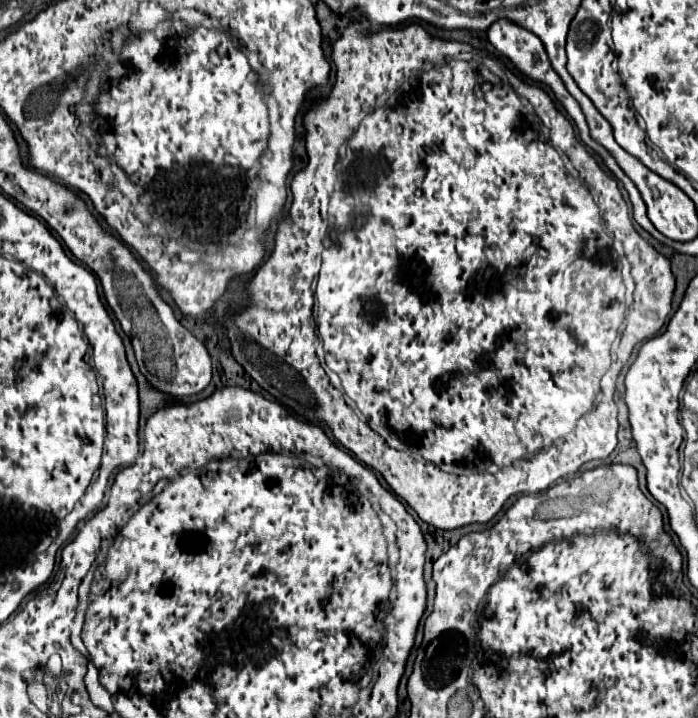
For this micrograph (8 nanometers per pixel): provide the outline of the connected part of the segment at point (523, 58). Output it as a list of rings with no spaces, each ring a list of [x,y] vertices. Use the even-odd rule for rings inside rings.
[[[499,19],[499,21],[495,21],[495,23],[487,29],[487,35],[489,35],[489,41],[493,43],[493,47],[495,47],[497,51],[501,51],[501,55],[505,55],[507,59],[511,59],[511,61],[515,63],[515,67],[521,69],[521,73],[525,73],[525,75],[531,77],[533,81],[539,81],[539,83],[549,85],[549,87],[553,89],[555,97],[567,97],[567,89],[565,89],[561,77],[553,71],[551,61],[549,61],[549,57],[547,57],[547,51],[545,51],[545,45],[541,43],[541,39],[539,39],[535,33],[531,33],[531,31],[527,31],[527,29],[523,29],[523,27],[519,27],[517,23],[513,23],[513,21],[509,21],[509,19]]]

